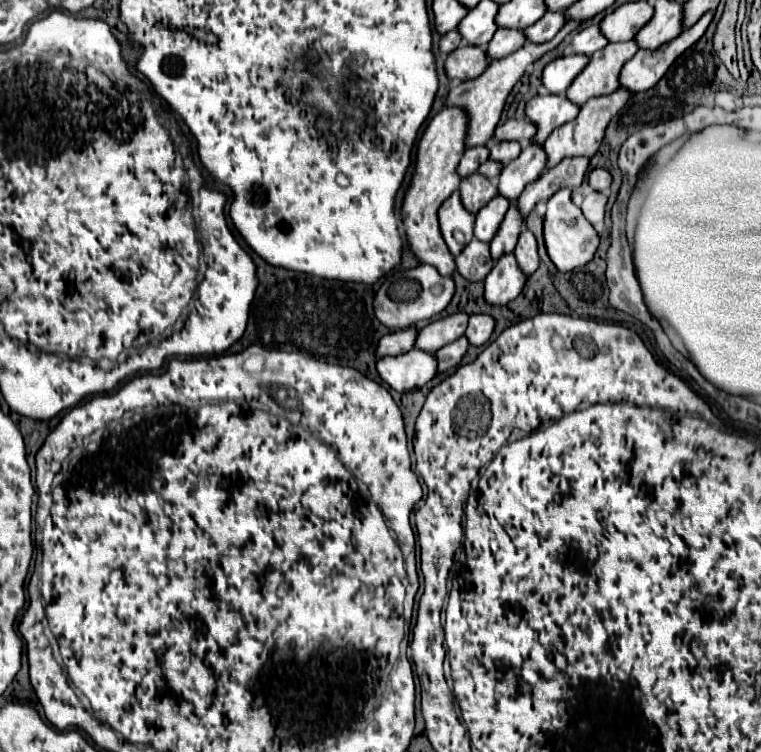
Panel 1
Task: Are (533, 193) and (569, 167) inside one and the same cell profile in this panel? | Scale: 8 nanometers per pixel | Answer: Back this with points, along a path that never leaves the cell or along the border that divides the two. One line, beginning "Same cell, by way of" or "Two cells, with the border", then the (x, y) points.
Same cell, by way of (550, 175)

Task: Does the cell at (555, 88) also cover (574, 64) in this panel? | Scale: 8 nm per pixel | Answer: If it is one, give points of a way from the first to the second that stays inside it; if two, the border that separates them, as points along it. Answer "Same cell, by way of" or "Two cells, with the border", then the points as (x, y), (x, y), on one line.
Same cell, by way of (565, 76)

